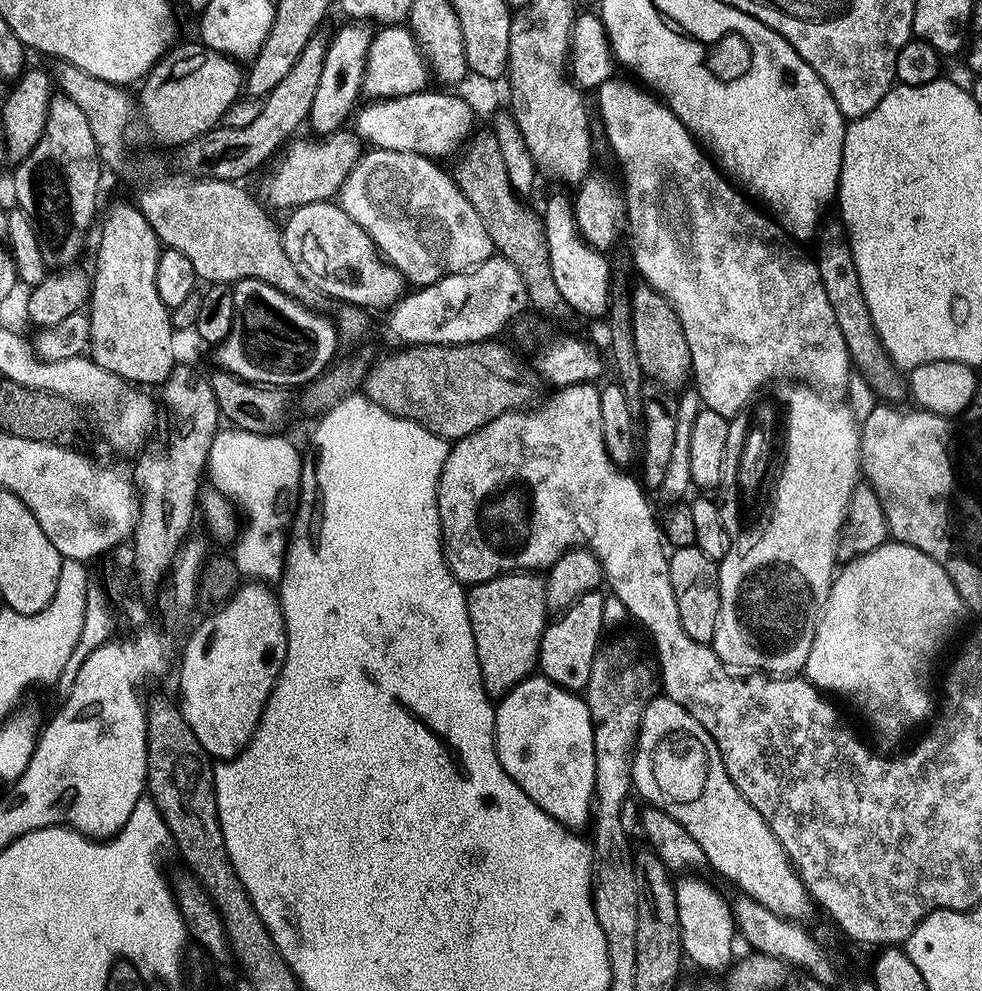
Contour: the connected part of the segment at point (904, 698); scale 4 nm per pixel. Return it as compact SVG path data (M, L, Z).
M895 542L883 544L882 547L878 550L874 550L870 554L858 556L855 560L847 561L847 563L837 571L832 581L832 589L828 595L828 602L822 609L820 625L816 628L814 642L810 646L810 654L804 663L802 675L804 679L815 684L816 687L825 694L837 692L840 696L849 696L849 698L860 707L861 714L868 719L869 726L876 731L877 738L885 740L888 744L896 744L915 724L922 723L924 719L927 721L929 717L933 715L934 704L932 708L932 700L928 697L928 688L924 685L923 678L916 672L926 671L928 663L943 650L944 643L955 634L956 627L960 624L960 615L962 615L963 612L966 612L965 602L958 594L954 582L950 582L948 572L942 570L942 566L938 566L938 562L934 562L929 556L922 554L922 550L914 550L905 544L897 544Z

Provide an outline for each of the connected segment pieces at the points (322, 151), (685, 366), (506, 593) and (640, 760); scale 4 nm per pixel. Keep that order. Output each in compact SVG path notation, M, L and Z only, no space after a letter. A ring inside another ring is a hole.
M341 130L331 132L323 138L311 139L293 139L287 145L288 152L279 153L280 161L268 180L268 200L274 207L291 210L319 200L331 201L346 182L350 170L354 170L354 166L360 161L362 141L355 131Z
M641 283L639 287L631 289L633 334L644 375L649 381L659 384L665 390L687 389L694 373L690 358L690 346L686 342L682 322L665 296L658 294L646 283Z
M528 570L510 572L471 585L467 597L484 691L492 698L505 696L515 684L533 675L537 667L540 639L550 616L544 581Z
M665 694L653 695L644 707L636 747L632 749L632 787L645 805L665 811L675 822L680 822L706 854L707 865L736 884L743 895L754 898L771 913L788 920L808 921L814 902L785 848L778 842L762 814L734 786L722 762L721 752L710 734L693 715Z

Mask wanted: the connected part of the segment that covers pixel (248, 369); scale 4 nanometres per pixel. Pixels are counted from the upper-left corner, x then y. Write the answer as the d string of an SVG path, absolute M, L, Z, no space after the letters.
M243 280L235 285L234 291L234 326L228 337L214 348L220 363L217 365L223 371L231 372L239 380L265 386L304 384L325 375L336 356L338 341L338 329L329 317L327 320L311 312L307 303L282 294L282 290L261 280Z

